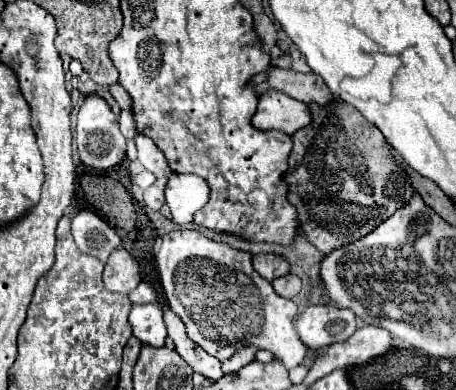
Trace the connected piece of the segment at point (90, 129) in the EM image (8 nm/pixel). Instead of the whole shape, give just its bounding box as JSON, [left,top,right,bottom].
[76,95,126,173]

